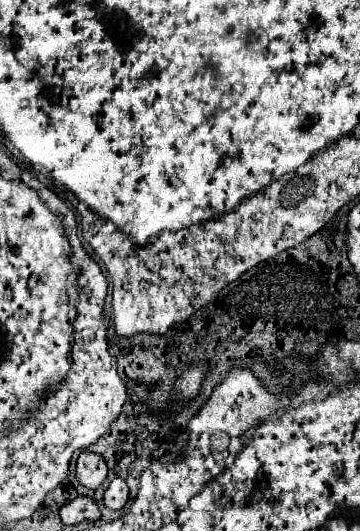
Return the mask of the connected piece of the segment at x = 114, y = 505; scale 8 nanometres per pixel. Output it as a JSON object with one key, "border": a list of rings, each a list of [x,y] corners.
{"border":[[[116,477],[104,493],[104,505],[108,509],[122,509],[126,503],[128,503],[128,485],[124,479]]]}

